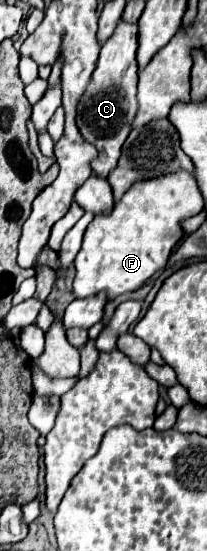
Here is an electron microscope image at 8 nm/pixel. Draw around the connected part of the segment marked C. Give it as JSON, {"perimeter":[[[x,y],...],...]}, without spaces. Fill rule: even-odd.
{"perimeter":[[[121,22],[117,24],[113,36],[101,46],[97,68],[91,76],[89,86],[85,88],[77,104],[77,128],[81,136],[97,148],[97,158],[93,158],[91,168],[99,178],[107,178],[109,172],[117,166],[121,146],[131,132],[131,122],[137,114],[137,46],[139,30],[137,24]]]}

